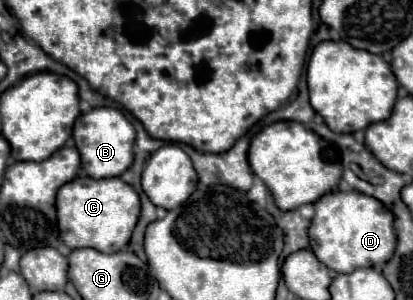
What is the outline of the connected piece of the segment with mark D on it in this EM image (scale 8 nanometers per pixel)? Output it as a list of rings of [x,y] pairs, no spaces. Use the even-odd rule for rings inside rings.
[[[330,192],[314,202],[316,214],[310,224],[310,248],[316,258],[338,274],[354,272],[360,266],[378,268],[386,264],[396,250],[394,214],[372,196],[362,192]]]

